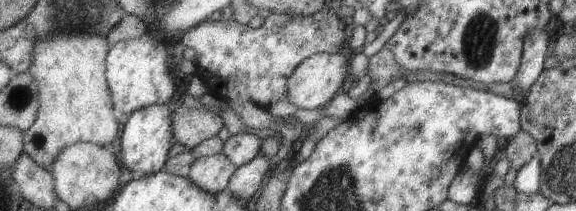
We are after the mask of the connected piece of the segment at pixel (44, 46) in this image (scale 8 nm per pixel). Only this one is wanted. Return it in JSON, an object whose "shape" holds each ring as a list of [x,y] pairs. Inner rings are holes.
{"shape":[[[59,31],[55,35],[47,35],[47,39],[37,39],[33,47],[33,61],[28,70],[37,83],[39,93],[39,111],[35,122],[30,129],[23,132],[23,151],[33,159],[39,166],[51,165],[53,159],[65,149],[67,145],[74,145],[78,142],[90,142],[94,145],[105,147],[112,146],[113,141],[121,129],[118,119],[114,114],[114,107],[111,93],[106,81],[106,58],[109,53],[108,41],[97,33],[87,31]]]}

